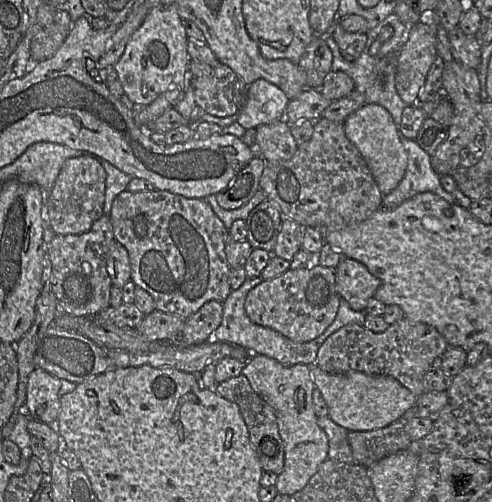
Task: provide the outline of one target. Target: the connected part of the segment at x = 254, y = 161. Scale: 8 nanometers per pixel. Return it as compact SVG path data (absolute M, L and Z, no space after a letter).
M255 155L242 167L227 187L215 194L218 204L225 210L238 209L255 195L265 168L265 160Z

